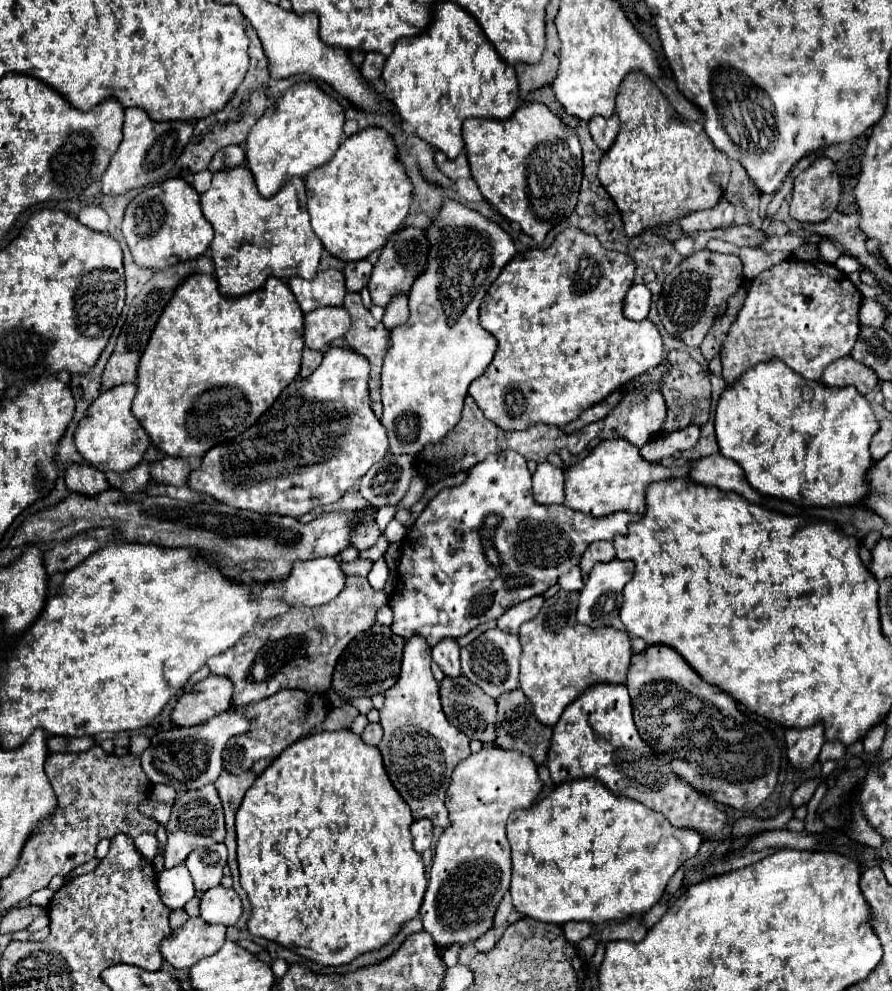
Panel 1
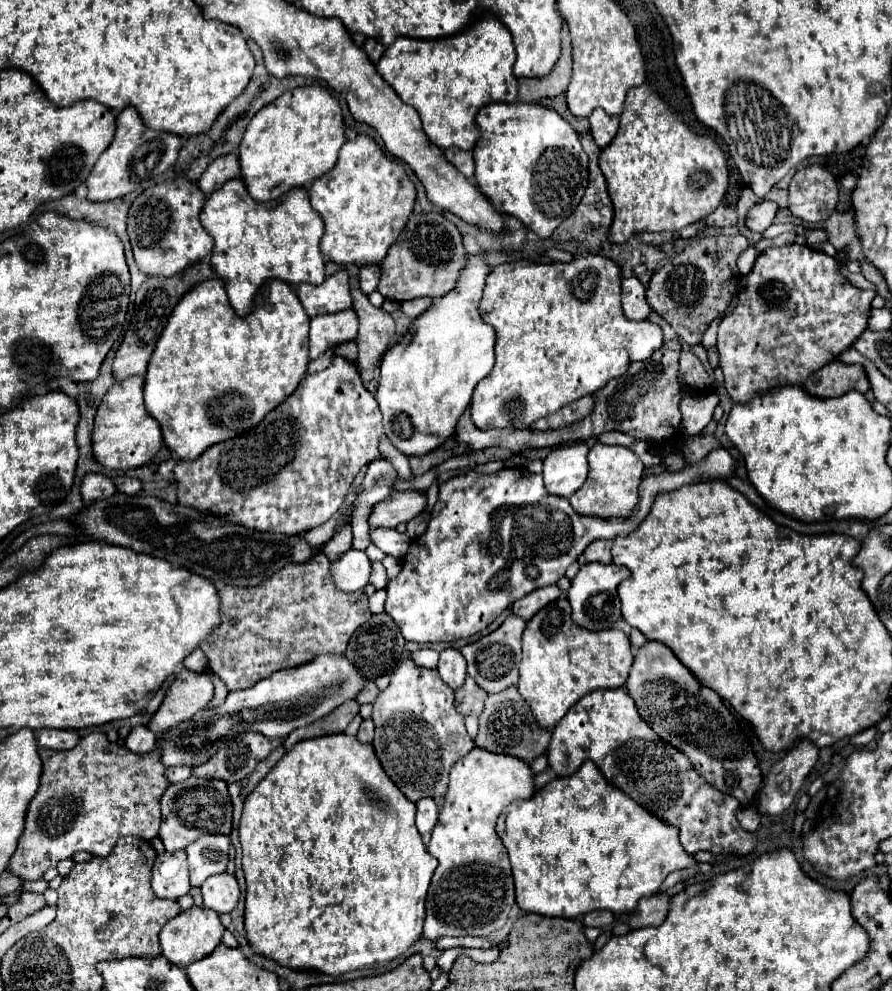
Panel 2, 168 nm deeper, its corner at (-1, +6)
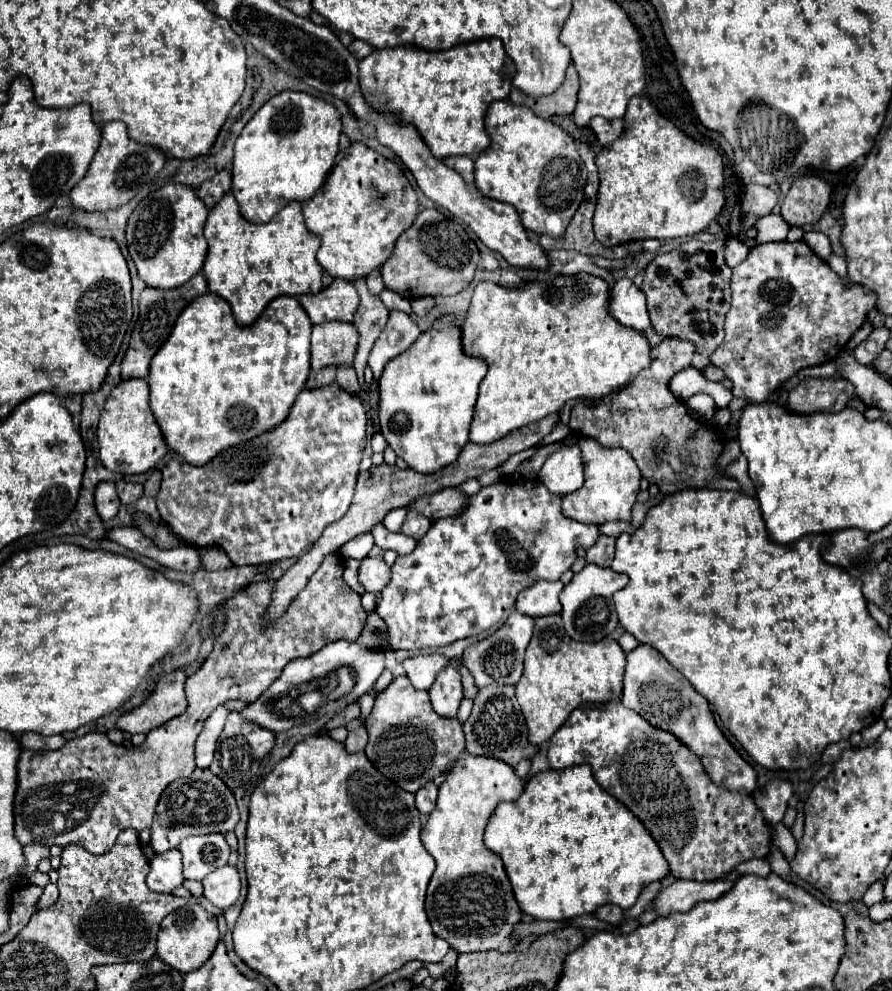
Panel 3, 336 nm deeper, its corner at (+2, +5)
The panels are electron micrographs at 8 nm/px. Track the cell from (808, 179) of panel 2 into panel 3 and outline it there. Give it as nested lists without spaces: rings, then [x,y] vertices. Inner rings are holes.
[[[801,175],[793,181],[781,205],[781,217],[795,227],[815,225],[827,209],[829,199],[831,187],[823,179],[815,175]]]

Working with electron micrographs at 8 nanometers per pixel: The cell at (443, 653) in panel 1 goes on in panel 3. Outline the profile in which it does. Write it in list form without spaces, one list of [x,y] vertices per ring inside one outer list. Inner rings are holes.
[[[449,659],[449,665],[437,675],[435,683],[429,689],[433,709],[443,717],[455,717],[459,703],[463,699],[461,693],[461,675],[459,675],[461,659]]]

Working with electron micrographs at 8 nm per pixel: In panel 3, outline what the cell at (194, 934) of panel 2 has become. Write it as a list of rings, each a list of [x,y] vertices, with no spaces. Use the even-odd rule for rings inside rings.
[[[191,899],[191,901],[187,901],[187,905],[173,911],[173,915],[169,915],[161,923],[161,931],[157,937],[157,957],[163,963],[175,967],[177,971],[189,973],[189,971],[199,969],[209,959],[217,941],[219,941],[217,919],[213,915],[209,915],[195,899]]]

